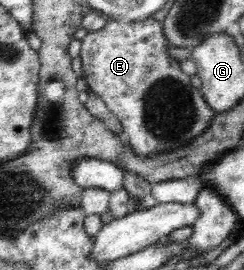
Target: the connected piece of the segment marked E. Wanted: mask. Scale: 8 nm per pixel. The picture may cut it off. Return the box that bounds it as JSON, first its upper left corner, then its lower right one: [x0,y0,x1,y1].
[79,17,214,157]

